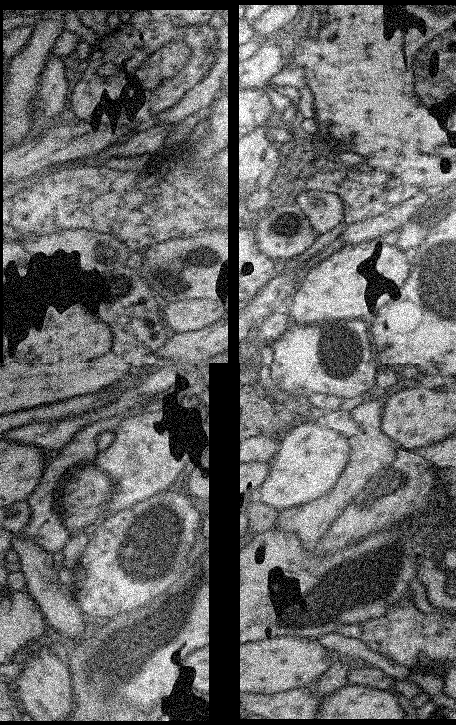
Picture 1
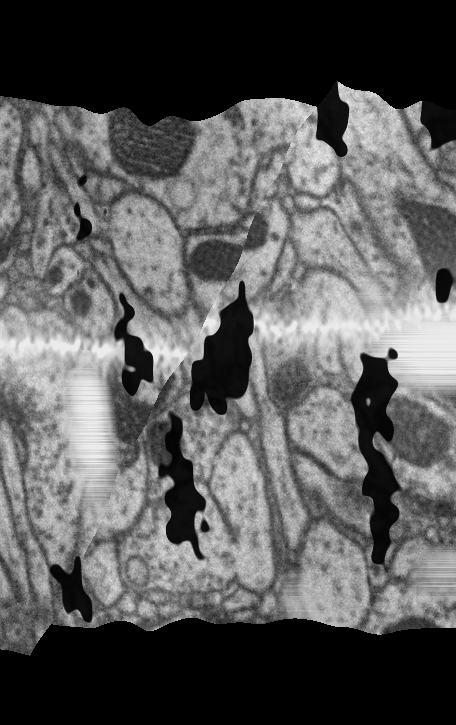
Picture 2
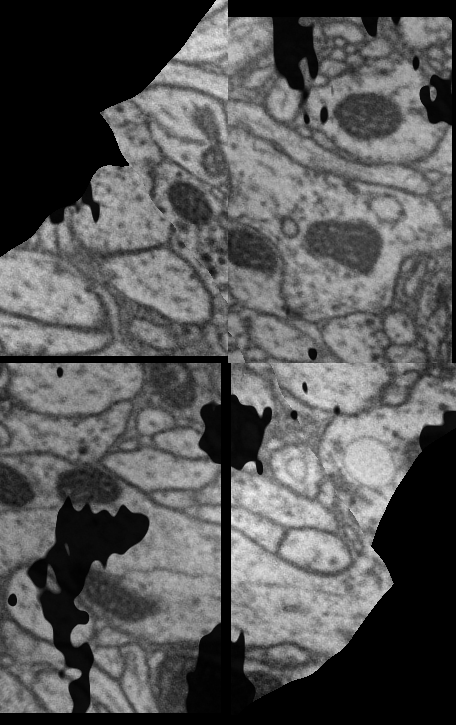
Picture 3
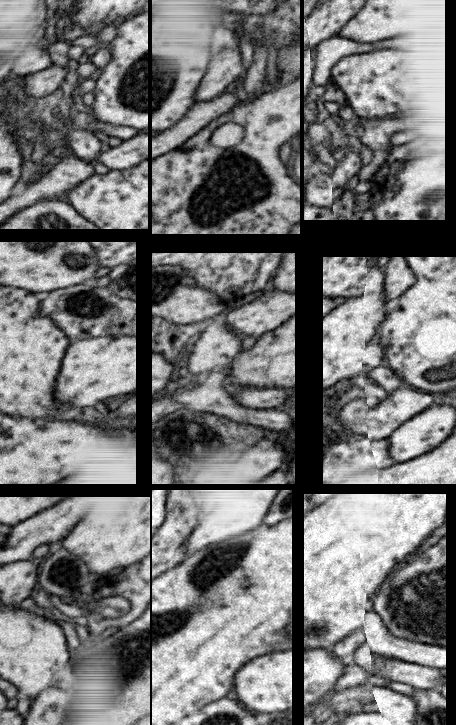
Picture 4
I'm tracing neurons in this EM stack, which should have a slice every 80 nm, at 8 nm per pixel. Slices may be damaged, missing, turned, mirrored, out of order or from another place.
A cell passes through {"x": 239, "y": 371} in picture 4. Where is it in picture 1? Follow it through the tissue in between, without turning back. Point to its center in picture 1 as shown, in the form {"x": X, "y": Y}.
{"x": 355, "y": 280}

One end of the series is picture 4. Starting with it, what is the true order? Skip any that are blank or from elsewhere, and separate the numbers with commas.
4, 3, 2, 1

